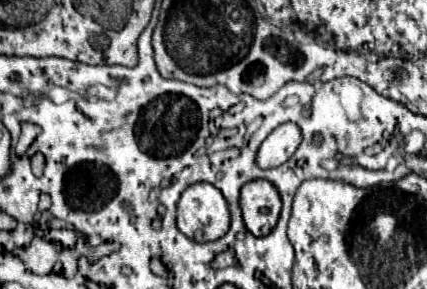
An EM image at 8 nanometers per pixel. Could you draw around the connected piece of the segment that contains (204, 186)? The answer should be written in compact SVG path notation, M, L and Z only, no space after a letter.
M207 182L189 186L177 202L177 228L187 238L201 230L205 242L225 236L229 230L229 210L223 194Z

